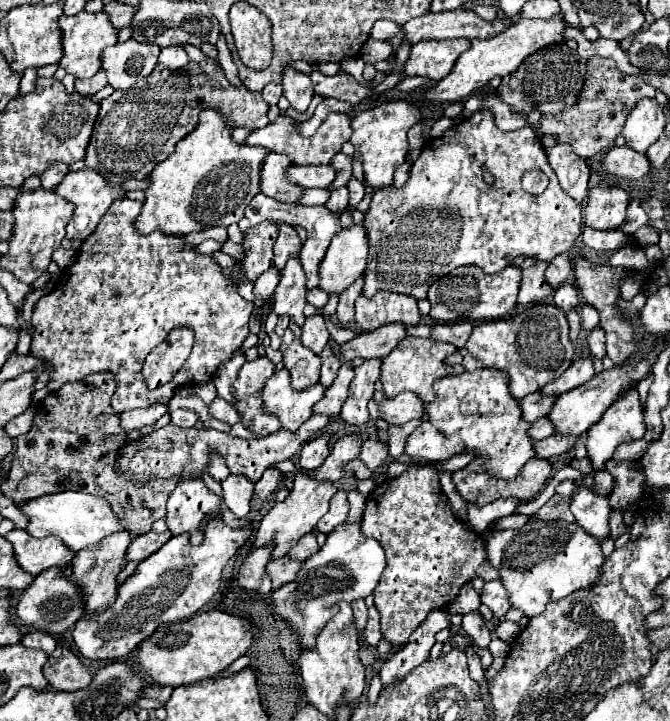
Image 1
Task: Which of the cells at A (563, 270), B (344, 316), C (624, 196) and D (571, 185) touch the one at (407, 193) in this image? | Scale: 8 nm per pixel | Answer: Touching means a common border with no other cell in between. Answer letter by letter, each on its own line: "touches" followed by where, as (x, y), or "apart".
A: touches (558, 255)
B: touches (363, 284)
C: touches (582, 214)
D: touches (558, 179)

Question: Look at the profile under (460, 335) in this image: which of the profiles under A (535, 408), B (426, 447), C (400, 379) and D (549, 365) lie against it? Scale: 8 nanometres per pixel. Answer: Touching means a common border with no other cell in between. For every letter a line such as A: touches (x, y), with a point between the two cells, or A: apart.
A: apart
B: apart
C: touches (445, 341)
D: touches (469, 337)

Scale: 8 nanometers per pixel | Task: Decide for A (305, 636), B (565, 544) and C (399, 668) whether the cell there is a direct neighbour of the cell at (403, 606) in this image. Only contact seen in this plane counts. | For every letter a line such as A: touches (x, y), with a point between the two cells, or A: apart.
A: touches (381, 547)
B: touches (489, 561)
C: touches (422, 623)

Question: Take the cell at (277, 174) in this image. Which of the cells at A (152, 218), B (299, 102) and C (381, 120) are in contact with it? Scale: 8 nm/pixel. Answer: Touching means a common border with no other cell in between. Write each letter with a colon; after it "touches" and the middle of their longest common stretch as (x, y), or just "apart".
A: touches (261, 170)
B: apart
C: apart

